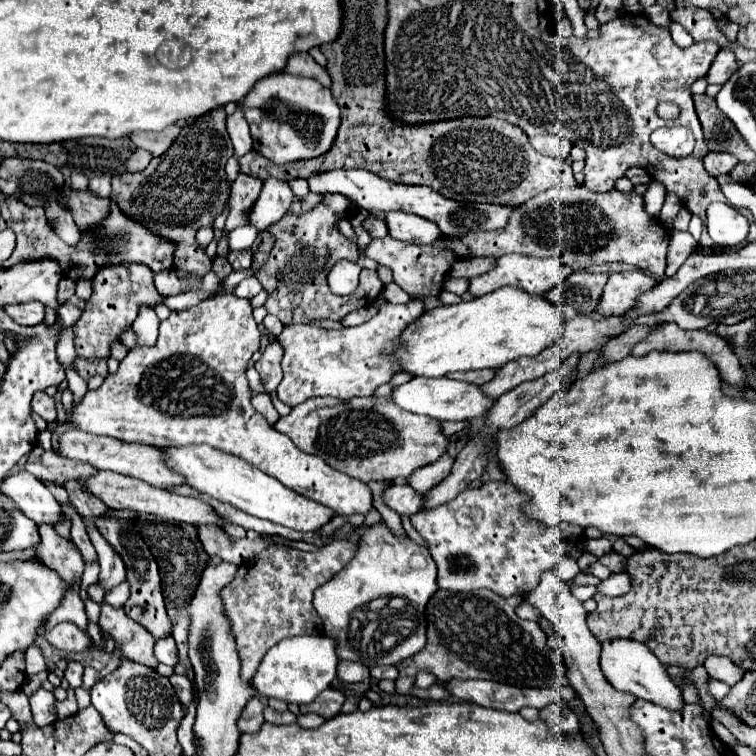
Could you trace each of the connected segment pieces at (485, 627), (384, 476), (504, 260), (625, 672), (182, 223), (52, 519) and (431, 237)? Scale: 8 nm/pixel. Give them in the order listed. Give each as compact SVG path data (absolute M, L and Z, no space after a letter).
M437 589L425 607L427 645L417 655L395 665L399 671L395 691L407 695L415 685L415 675L423 669L437 675L439 681L487 679L515 687L555 687L567 675L563 655L549 647L535 621L523 621L515 615L515 607L523 599L523 595L501 599L491 591L455 593Z
M353 397L339 401L333 407L321 407L321 399L309 399L291 409L287 417L281 417L275 425L279 433L291 437L291 441L305 453L319 455L337 471L351 475L363 483L367 481L393 481L397 477L409 477L415 469L437 461L449 447L449 439L443 435L441 423L423 415L415 415L397 407L391 397Z
M511 253L511 255L503 255L499 257L497 261L497 267L491 269L489 273L485 275L479 275L475 279L471 279L471 287L469 291L479 297L479 295L485 295L485 293L491 293L499 287L505 287L505 285L511 285L511 287L521 287L525 291L529 291L531 295L543 295L545 291L549 291L551 287L555 287L557 283L561 283L565 277L569 277L573 273L571 267L567 267L565 263L561 263L557 257L547 257L547 259L537 259L537 257L525 257L525 255L517 255L517 253Z
M609 639L601 643L601 669L607 681L619 691L631 693L639 699L647 699L673 711L679 711L685 705L681 689L673 687L673 681L669 675L665 675L665 665L661 665L661 661L643 643L635 643L633 639Z
M217 109L203 115L197 123L183 127L173 147L169 147L165 155L151 159L145 171L115 175L111 199L117 201L125 215L137 223L177 243L175 269L203 277L211 271L213 261L209 257L195 257L197 251L185 251L185 245L193 245L195 231L199 227L213 227L215 217L223 213L229 199L229 183L225 173L225 163L229 157L231 139L225 131L225 113Z
M19 471L1 483L1 493L9 495L17 507L33 521L57 525L63 519L61 505L51 495L51 491L27 471Z
M371 213L373 217L383 217L389 227L389 235L407 241L407 243L433 243L441 231L439 227L423 217L409 215L409 213Z

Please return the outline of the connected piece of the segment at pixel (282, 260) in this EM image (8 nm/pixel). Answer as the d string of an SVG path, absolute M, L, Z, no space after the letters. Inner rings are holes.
M325 193L321 203L313 207L309 213L303 215L291 215L287 213L281 221L273 223L267 231L275 237L273 249L267 257L267 261L255 269L255 277L263 285L263 289L269 293L269 299L265 301L267 313L279 317L285 325L289 323L309 323L313 319L333 319L339 321L347 313L367 307L375 301L375 297L383 291L383 283L377 277L377 273L363 269L359 275L357 289L347 295L339 297L331 293L327 285L327 275L331 267L341 261L357 261L357 255L353 255L353 241L349 241L341 231L337 221L345 219L349 215L349 209L355 205L345 195L329 195Z

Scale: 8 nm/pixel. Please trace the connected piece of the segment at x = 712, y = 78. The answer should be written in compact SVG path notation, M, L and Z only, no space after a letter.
M723 47L719 53L717 53L717 59L713 61L713 67L709 69L707 73L707 83L717 83L717 85L723 85L731 75L733 71L737 71L737 59L735 59L735 53L729 49L729 47Z

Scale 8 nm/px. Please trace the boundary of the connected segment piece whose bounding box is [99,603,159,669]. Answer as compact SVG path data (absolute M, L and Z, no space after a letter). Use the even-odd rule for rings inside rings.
M101 603L99 627L103 633L113 635L115 641L121 643L123 657L133 659L137 663L143 663L151 669L157 669L159 661L153 655L153 645L155 645L153 635L149 635L145 631L145 627L141 627L139 623L129 619L125 615L125 611L115 609L107 603Z

